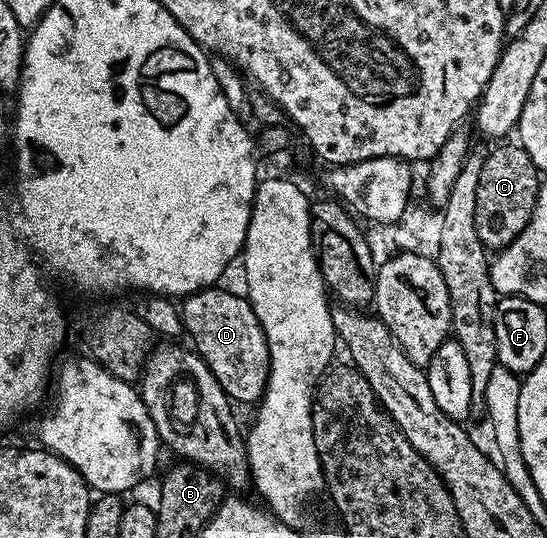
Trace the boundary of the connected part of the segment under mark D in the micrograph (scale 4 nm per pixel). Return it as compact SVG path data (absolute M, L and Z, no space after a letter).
M208 288L198 290L196 294L186 295L183 302L183 326L191 337L190 345L196 354L207 362L207 367L213 372L217 384L227 393L232 403L258 403L267 390L267 377L271 371L271 357L269 344L261 324L257 320L257 312L252 308L250 301L242 293L234 294L231 290Z

